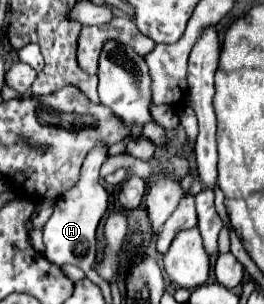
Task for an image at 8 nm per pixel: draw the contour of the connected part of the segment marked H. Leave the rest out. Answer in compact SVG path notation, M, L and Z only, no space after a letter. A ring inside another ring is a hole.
M95 146L81 168L81 176L77 186L73 190L67 190L55 206L53 216L43 228L43 242L45 242L45 258L49 258L53 264L63 266L63 264L75 264L81 270L89 272L93 262L97 260L97 224L103 218L107 204L109 204L109 194L107 190L99 184L99 168L107 158L107 148L105 146Z

